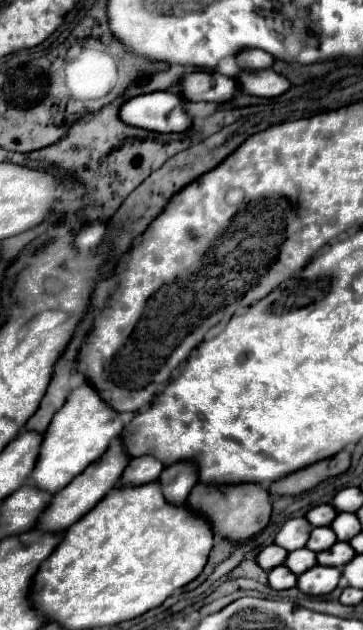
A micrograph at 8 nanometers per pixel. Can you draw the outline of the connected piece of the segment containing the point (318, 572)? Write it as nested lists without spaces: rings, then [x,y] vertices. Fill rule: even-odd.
[[[315,565],[297,577],[297,589],[307,595],[327,595],[337,587],[339,577],[341,569]]]

